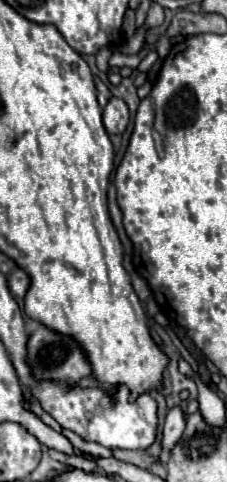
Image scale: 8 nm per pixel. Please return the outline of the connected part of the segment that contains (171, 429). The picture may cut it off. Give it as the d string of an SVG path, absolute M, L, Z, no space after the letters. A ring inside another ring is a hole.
M170 409L168 415L166 415L166 423L164 423L164 429L162 429L162 455L168 455L174 445L180 441L182 437L182 431L184 431L184 413L182 409Z

